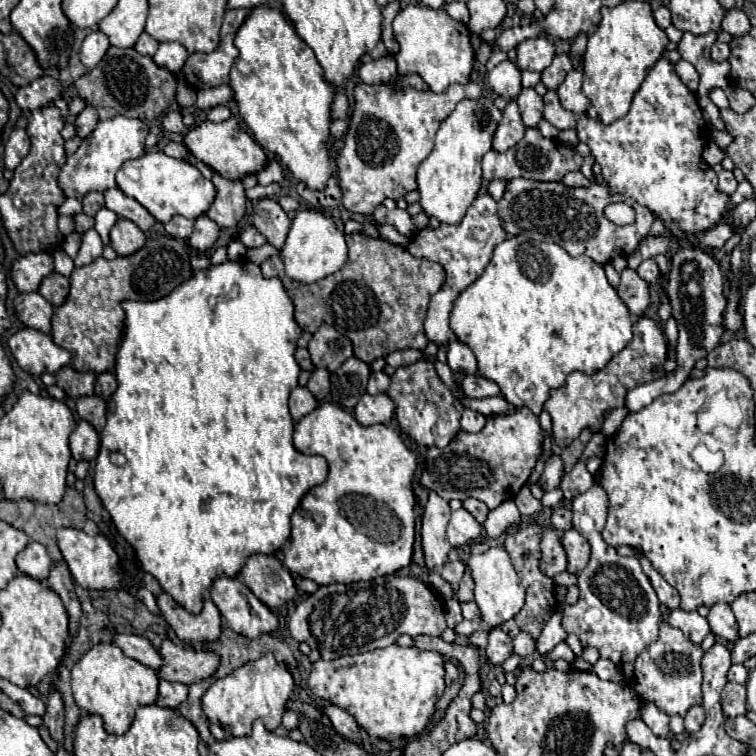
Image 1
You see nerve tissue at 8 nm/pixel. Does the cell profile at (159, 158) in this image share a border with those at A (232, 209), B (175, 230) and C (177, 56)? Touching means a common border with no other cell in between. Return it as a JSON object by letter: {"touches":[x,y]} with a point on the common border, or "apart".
{"A":{"touches":[215,195]},"B":{"touches":[179,215]},"C":"apart"}

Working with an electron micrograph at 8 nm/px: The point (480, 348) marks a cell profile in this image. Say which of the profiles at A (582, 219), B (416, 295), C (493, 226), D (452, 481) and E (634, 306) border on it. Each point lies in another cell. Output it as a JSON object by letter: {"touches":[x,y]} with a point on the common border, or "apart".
{"A":{"touches":[560,247]},"B":"apart","C":{"touches":[470,284]},"D":{"touches":[528,407]},"E":{"touches":[624,304]}}

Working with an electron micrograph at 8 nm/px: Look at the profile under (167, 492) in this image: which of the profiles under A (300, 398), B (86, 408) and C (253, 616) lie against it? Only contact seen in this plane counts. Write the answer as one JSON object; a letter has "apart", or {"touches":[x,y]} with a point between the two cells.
{"A":{"touches":[288,404]},"B":{"touches":[106,417]},"C":{"touches":[219,577]}}

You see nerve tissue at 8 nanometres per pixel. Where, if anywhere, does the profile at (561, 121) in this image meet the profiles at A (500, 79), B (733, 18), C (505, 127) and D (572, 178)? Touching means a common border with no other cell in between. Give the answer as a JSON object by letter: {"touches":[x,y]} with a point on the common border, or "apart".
{"A":"apart","B":"apart","C":"apart","D":"apart"}

